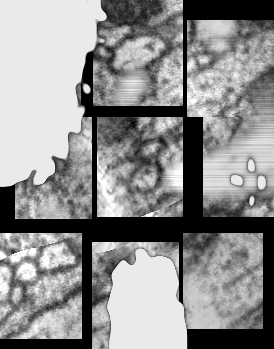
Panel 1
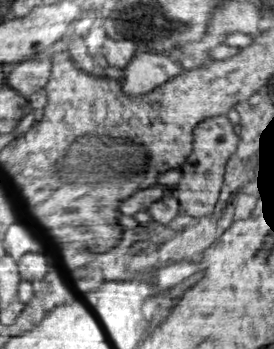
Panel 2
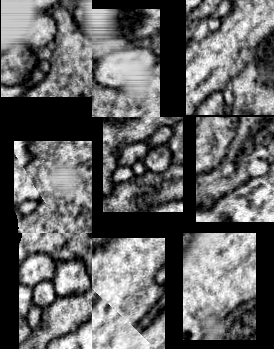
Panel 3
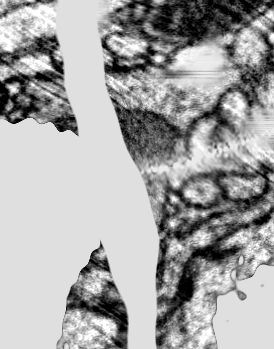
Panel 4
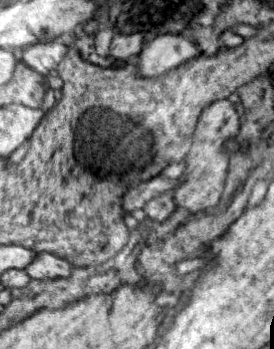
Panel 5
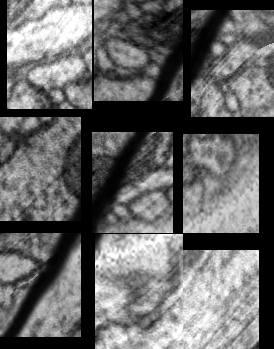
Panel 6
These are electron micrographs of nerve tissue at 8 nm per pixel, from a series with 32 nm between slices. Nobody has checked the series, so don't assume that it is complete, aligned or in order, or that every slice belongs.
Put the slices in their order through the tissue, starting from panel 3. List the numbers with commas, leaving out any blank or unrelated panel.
3, 1, 2, 5, 6, 4

